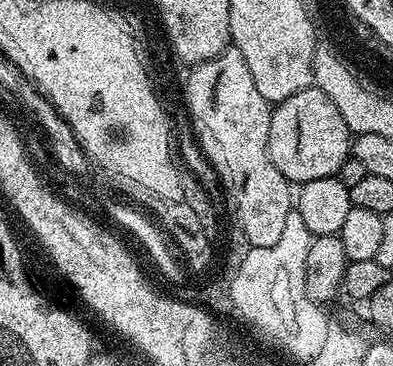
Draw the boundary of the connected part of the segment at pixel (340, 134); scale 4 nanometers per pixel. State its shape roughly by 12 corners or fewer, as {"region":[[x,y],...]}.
{"region":[[315,84],[275,103],[268,151],[290,184],[335,178],[352,138]]}

